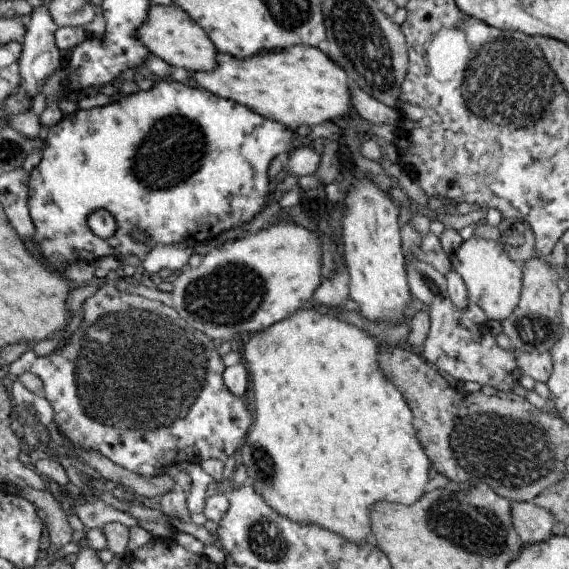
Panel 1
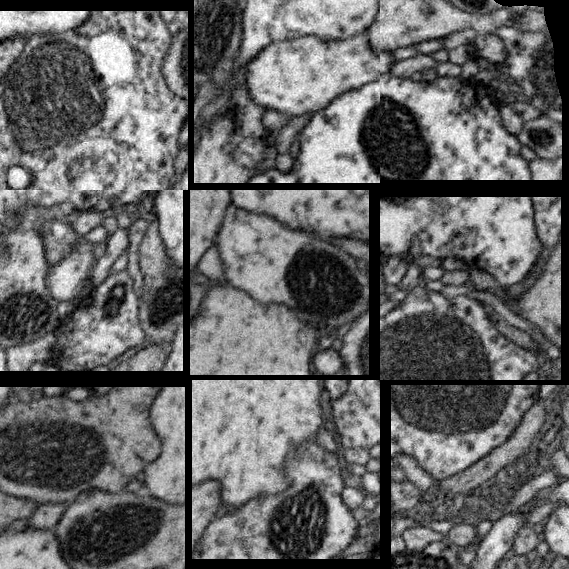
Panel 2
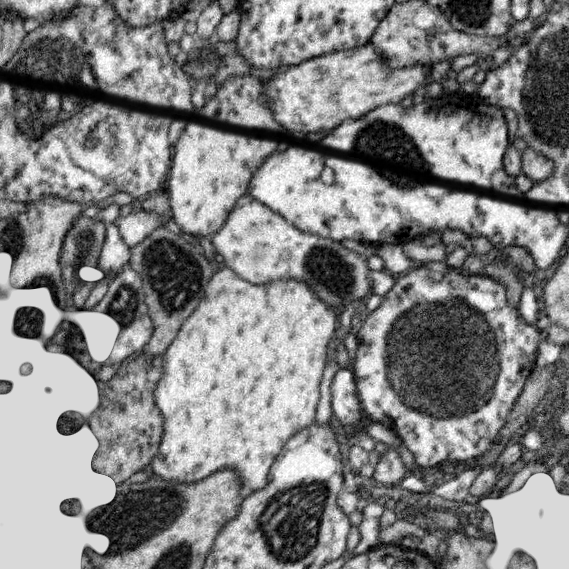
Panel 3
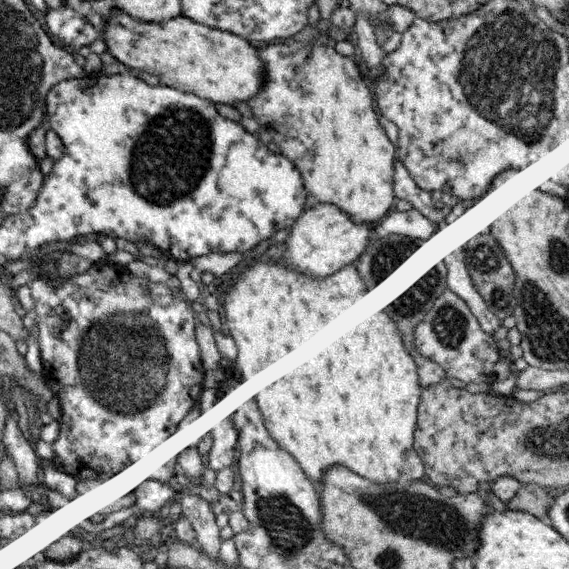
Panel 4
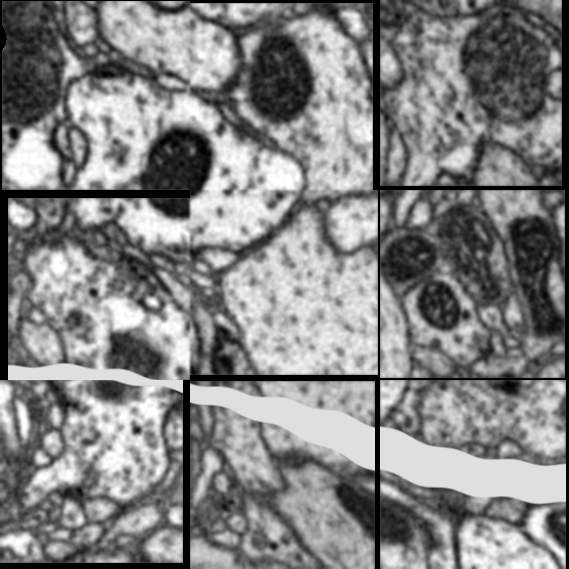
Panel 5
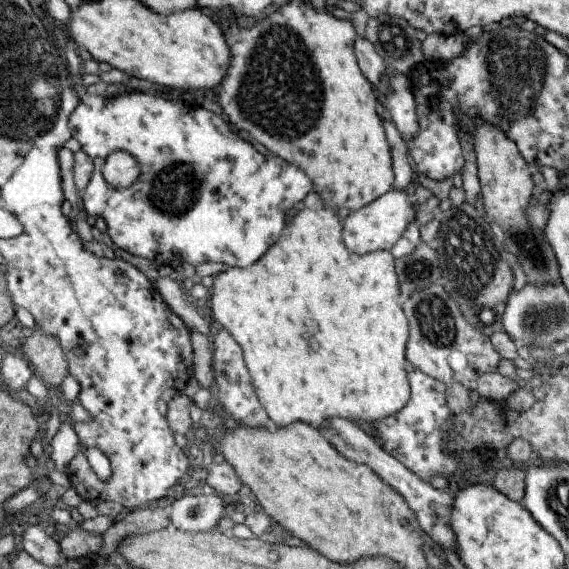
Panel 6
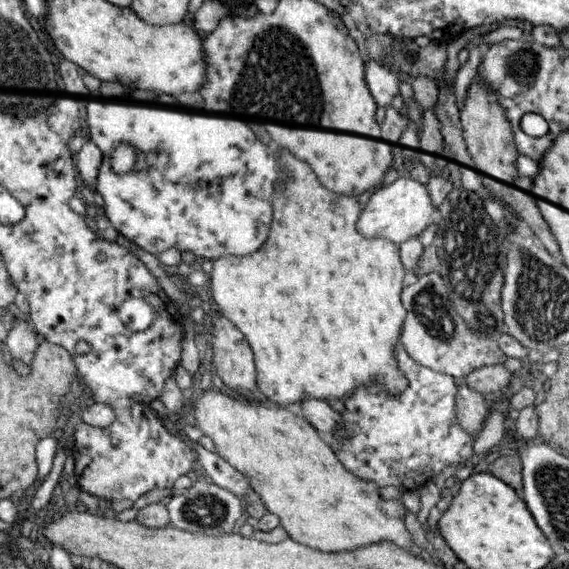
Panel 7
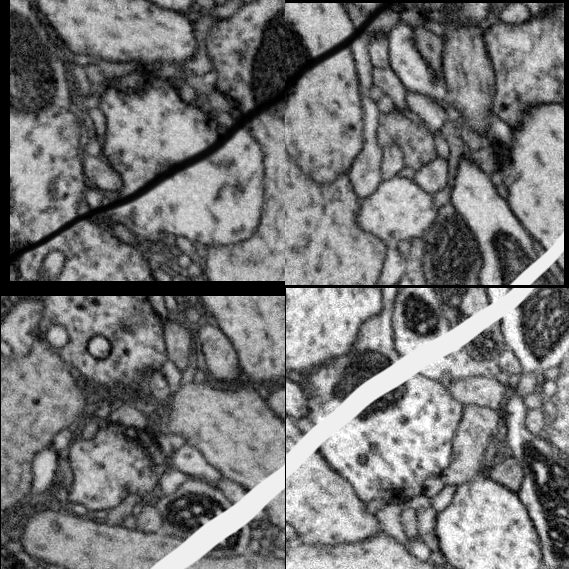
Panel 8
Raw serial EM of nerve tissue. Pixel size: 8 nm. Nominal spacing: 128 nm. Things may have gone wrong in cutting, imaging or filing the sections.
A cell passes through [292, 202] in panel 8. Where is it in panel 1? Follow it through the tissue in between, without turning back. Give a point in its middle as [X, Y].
[331, 437]

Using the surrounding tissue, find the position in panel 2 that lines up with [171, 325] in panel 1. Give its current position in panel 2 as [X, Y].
[389, 332]

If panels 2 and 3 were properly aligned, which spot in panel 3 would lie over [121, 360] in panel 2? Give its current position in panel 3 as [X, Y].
[130, 360]

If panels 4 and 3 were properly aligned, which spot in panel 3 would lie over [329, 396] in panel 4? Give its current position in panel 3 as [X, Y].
[246, 379]

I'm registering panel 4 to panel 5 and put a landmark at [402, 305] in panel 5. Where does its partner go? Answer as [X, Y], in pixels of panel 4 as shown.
[410, 328]

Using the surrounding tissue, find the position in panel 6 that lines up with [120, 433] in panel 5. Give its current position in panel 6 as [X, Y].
[129, 430]

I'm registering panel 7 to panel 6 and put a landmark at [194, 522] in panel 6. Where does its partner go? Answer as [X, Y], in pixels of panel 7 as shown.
[195, 520]

